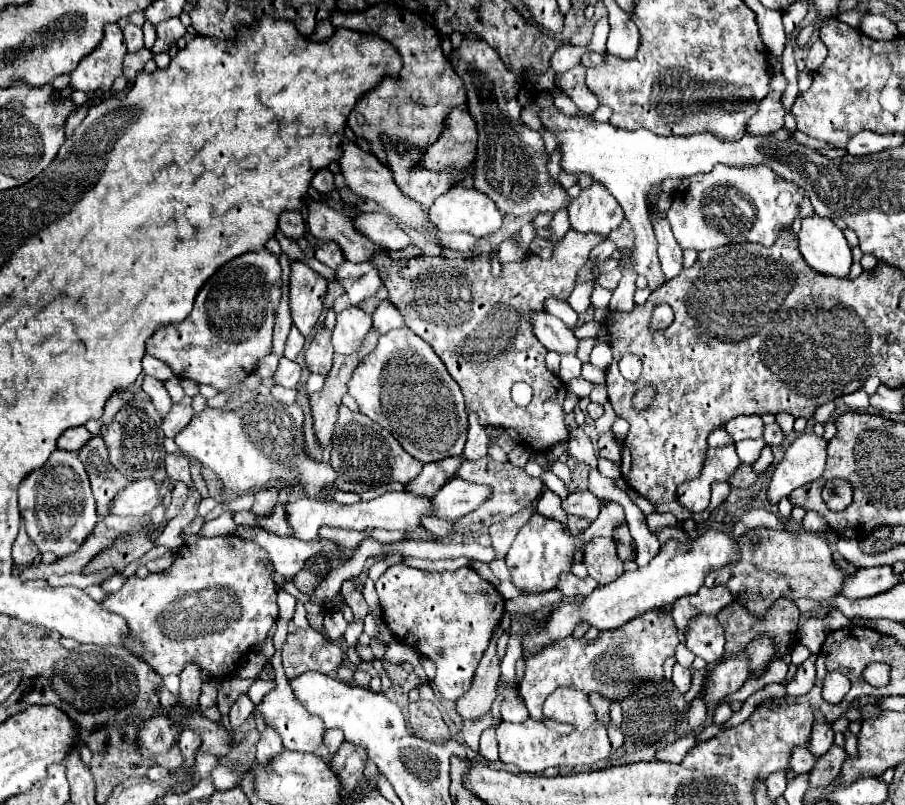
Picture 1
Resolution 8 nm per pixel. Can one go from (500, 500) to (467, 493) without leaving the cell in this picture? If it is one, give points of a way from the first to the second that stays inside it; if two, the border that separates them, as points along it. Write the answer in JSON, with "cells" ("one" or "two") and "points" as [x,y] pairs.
{"cells":"two","points":[[454,521],[477,510],[485,500],[491,497],[491,491],[488,487],[465,482],[458,475]]}

